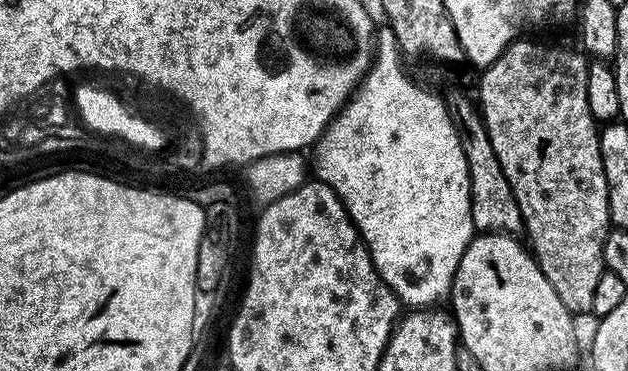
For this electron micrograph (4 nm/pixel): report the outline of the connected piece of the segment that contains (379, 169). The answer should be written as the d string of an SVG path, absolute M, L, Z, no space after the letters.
M387 25L382 26L375 35L375 54L373 64L369 66L369 71L364 79L357 85L356 91L349 96L348 103L341 108L341 112L327 125L327 129L322 133L320 139L315 144L317 156L311 159L311 171L313 171L320 182L326 183L335 194L341 198L341 204L347 209L351 221L357 226L357 232L361 234L361 240L369 250L371 261L386 285L397 294L397 298L409 309L429 309L441 298L448 296L453 289L453 278L457 272L459 261L467 249L467 245L474 237L475 228L471 217L471 193L469 192L469 170L467 169L467 157L463 157L463 145L459 145L459 133L449 116L449 108L445 105L445 100L439 94L432 95L429 91L424 91L415 80L409 79L405 72L406 64L403 62L401 50L397 47L395 33Z

